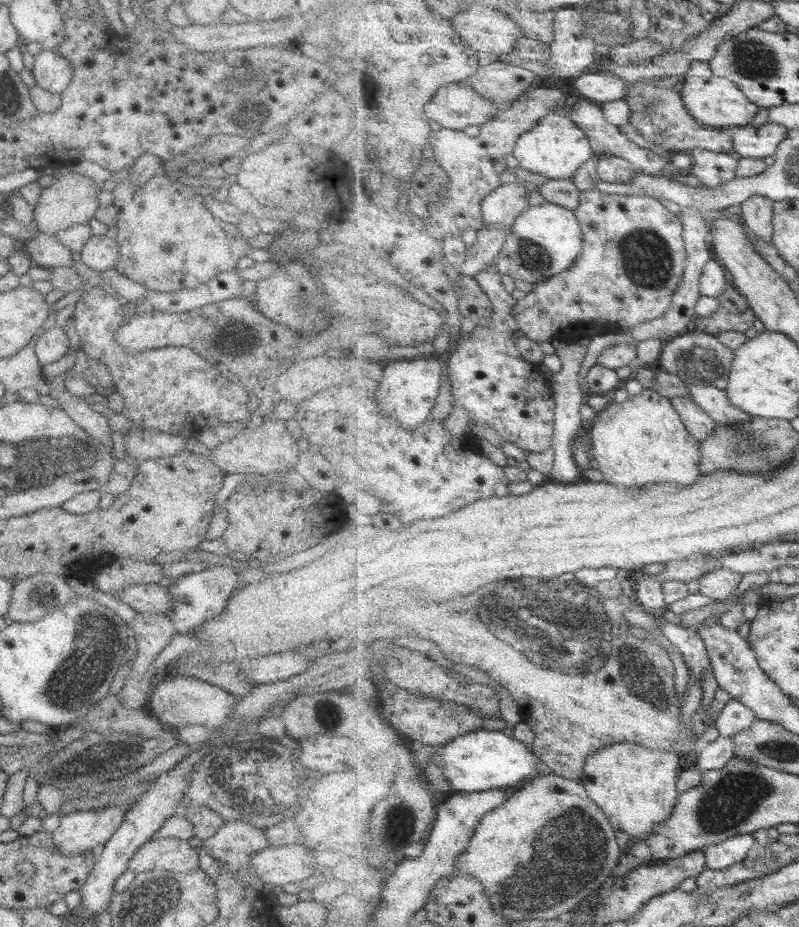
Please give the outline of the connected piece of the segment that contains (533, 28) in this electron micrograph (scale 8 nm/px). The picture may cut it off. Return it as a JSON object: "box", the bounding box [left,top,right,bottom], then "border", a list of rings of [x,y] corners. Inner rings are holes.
{"box":[506,4,556,45],"border":[[[512,4],[508,5],[506,13],[524,27],[526,37],[541,40],[549,45],[556,40],[556,10],[532,13],[526,9],[518,9],[516,5]]]}

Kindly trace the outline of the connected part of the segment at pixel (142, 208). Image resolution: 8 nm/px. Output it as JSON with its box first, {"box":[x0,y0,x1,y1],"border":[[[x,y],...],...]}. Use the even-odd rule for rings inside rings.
{"box":[115,174,253,293],"border":[[[156,174],[134,194],[134,198],[121,208],[116,238],[120,257],[116,260],[115,268],[120,275],[139,282],[147,290],[171,293],[182,289],[196,288],[214,278],[218,273],[230,272],[236,269],[238,261],[248,257],[253,251],[249,240],[238,232],[238,226],[214,218],[204,206],[202,198],[192,190],[194,182],[174,181],[163,174]]]}

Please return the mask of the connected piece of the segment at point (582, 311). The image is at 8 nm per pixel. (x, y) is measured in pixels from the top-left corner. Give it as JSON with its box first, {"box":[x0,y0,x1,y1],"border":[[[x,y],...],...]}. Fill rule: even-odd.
{"box":[515,190,690,343],"border":[[[600,190],[584,191],[581,206],[575,213],[585,234],[585,251],[569,271],[536,283],[532,291],[519,300],[515,316],[521,327],[520,334],[536,342],[551,343],[560,332],[568,332],[570,336],[588,334],[588,324],[593,325],[594,334],[598,335],[606,331],[632,330],[666,316],[673,308],[674,294],[682,286],[690,259],[681,218],[656,198],[604,194]]]}

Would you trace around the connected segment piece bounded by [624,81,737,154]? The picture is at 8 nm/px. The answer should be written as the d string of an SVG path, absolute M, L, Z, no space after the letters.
M644 81L629 86L624 98L632 109L631 124L636 127L646 140L659 145L669 153L706 149L711 152L736 153L736 141L731 131L723 127L702 124L686 107L682 84L675 88L664 88L657 81Z

